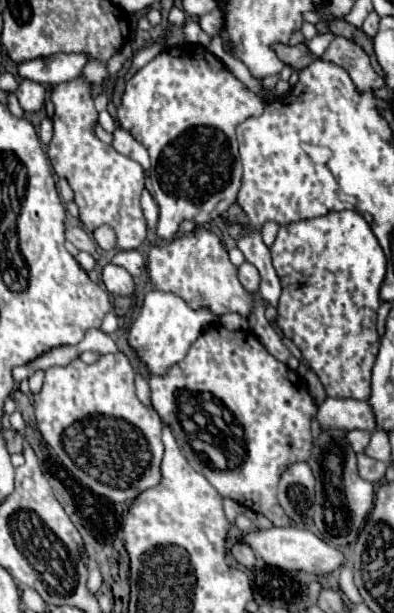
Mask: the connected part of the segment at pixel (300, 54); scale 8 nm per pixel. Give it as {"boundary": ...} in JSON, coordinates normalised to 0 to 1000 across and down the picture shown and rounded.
{"boundary":[[[764,70],[764,73],[749,73],[749,77],[734,77],[734,73],[698,73],[698,83],[708,90],[708,96],[734,106],[744,116],[769,116],[769,109],[784,109],[794,103],[794,86],[784,83],[784,100],[779,100],[779,73]]]}

